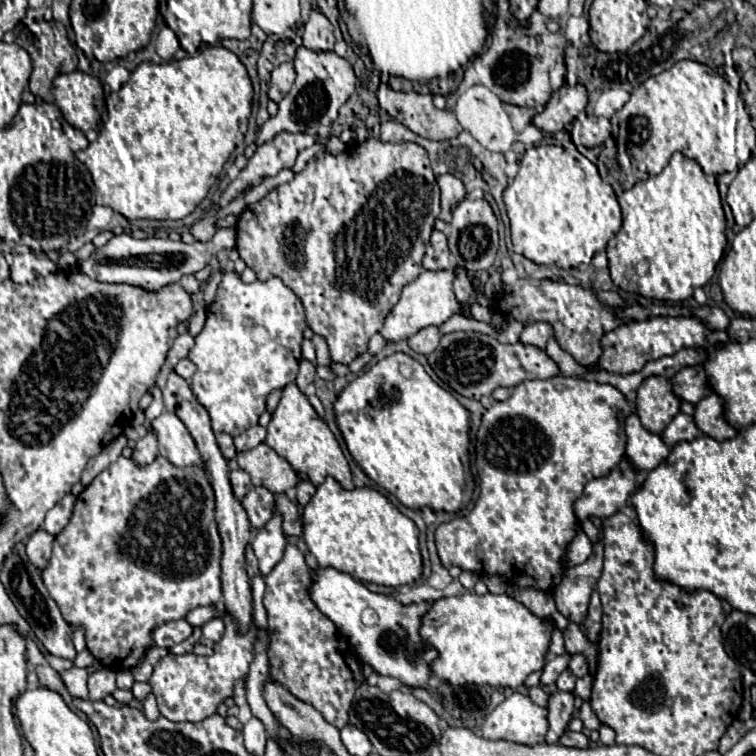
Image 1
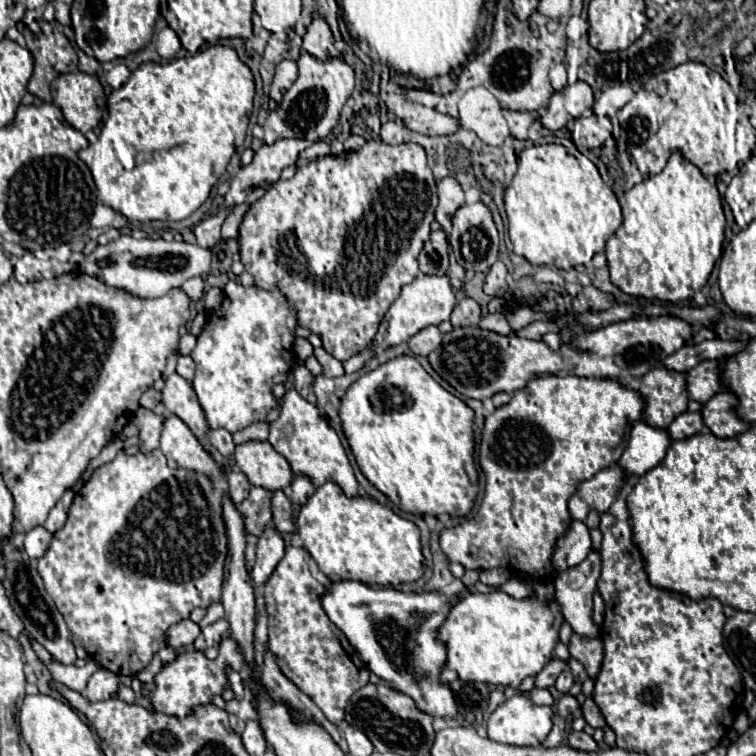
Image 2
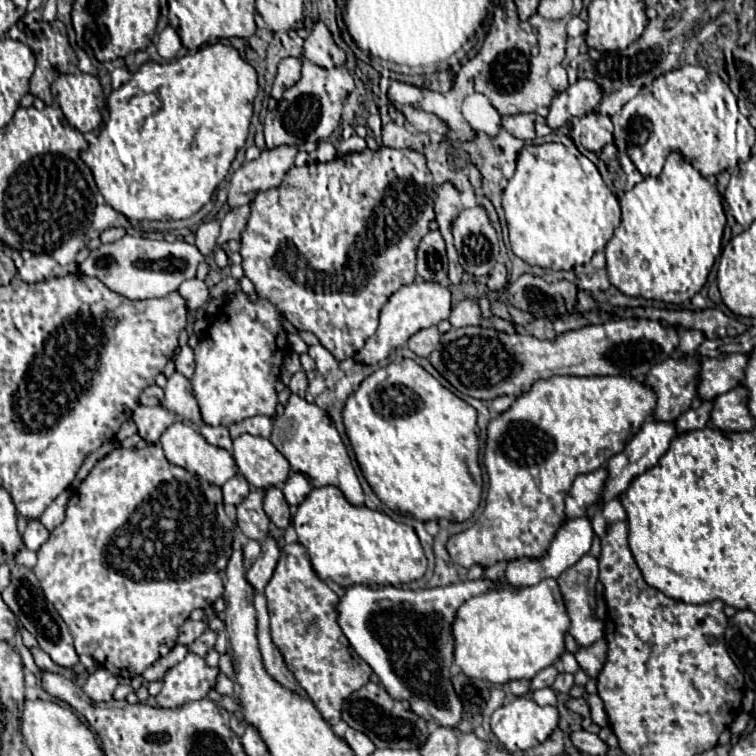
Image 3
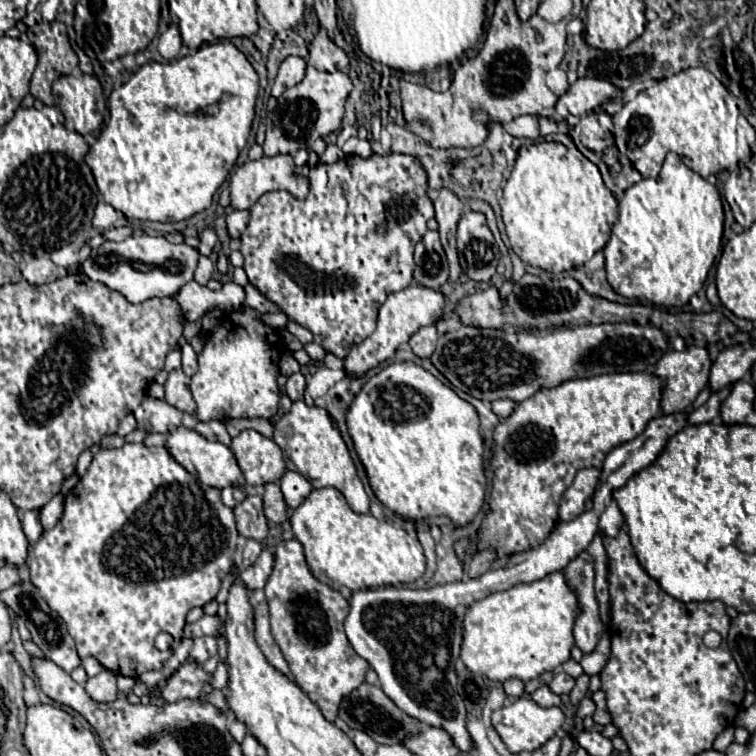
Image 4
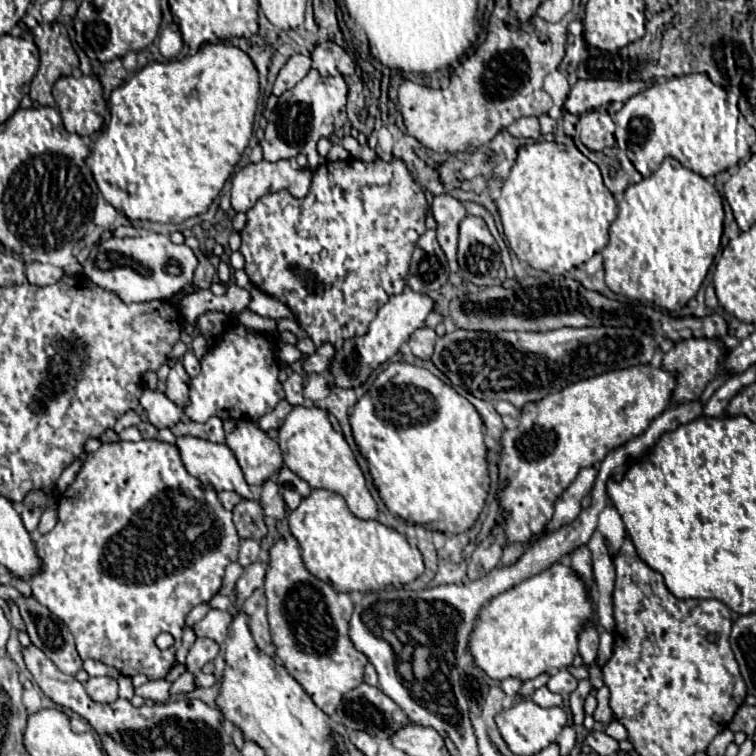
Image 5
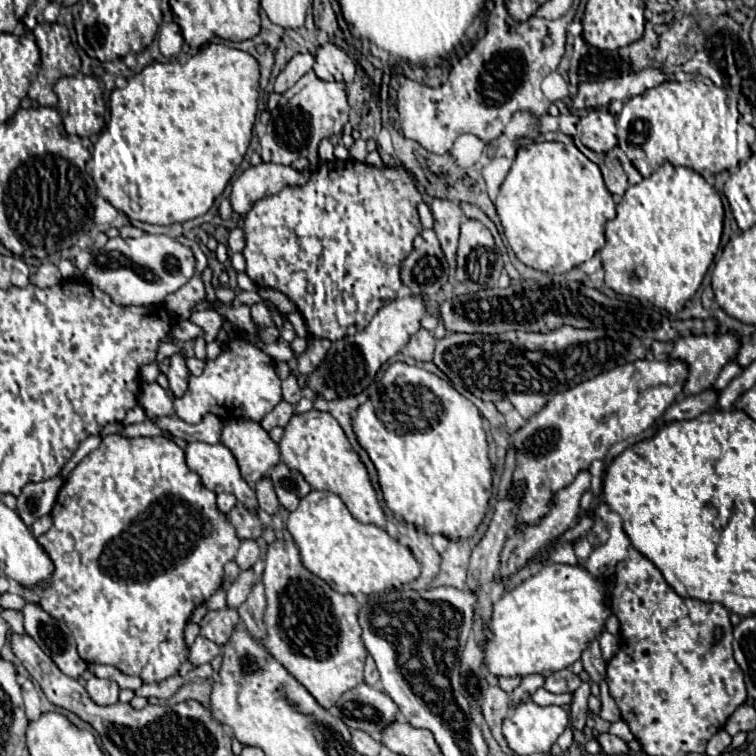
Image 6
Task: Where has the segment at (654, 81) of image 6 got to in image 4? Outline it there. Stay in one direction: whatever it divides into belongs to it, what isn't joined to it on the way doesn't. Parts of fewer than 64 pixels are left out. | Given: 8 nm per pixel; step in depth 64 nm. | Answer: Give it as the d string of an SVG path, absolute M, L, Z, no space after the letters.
M578 78L568 88L568 92L558 98L554 120L556 122L564 120L568 115L582 116L586 112L600 108L604 102L614 100L614 98L622 98L622 96L624 96L624 92L606 80Z

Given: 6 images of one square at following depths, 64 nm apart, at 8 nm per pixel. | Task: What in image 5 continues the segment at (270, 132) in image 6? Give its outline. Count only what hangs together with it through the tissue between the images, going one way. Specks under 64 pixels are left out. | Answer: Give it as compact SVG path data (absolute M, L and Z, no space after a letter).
M310 70L290 92L290 98L280 98L276 110L268 118L266 136L260 142L264 160L292 160L298 154L306 154L312 168L320 164L316 152L316 142L322 136L330 136L334 130L342 128L346 122L346 94L348 86L342 76L322 78L316 70Z

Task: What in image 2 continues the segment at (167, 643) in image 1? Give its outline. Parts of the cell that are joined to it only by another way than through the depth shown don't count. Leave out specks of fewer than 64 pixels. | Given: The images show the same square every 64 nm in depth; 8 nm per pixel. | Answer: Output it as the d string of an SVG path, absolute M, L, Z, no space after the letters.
M182 620L182 622L178 622L176 626L172 626L172 628L168 630L166 642L168 642L168 646L176 646L176 648L180 648L180 646L190 646L190 644L196 640L198 634L200 634L200 626L198 626L196 622L192 622L192 620Z

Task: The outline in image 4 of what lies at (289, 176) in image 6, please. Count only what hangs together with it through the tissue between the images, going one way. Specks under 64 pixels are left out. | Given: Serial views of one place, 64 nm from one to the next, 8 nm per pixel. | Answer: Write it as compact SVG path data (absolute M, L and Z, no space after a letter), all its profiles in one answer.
M280 154L274 158L262 156L256 162L246 162L240 166L232 176L230 176L230 198L232 198L232 208L234 210L248 210L262 194L272 192L272 190L288 190L290 194L298 194L298 188L302 186L300 176L296 174L296 166L292 162L290 154Z

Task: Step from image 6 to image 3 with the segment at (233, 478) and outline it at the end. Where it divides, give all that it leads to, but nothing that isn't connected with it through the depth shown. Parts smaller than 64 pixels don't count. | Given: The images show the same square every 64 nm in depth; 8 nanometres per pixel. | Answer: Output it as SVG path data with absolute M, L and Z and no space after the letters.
M180 420L174 422L174 424L162 434L160 444L162 444L162 448L164 448L166 458L168 458L172 464L182 466L182 468L186 468L188 472L198 474L202 480L206 480L206 482L210 482L210 484L222 486L226 480L230 480L230 478L236 476L236 472L238 472L236 462L234 462L234 458L232 458L232 454L230 454L228 450L216 448L216 446L208 444L208 442L204 440L204 436L200 436L200 432L192 430L190 426L182 424Z

